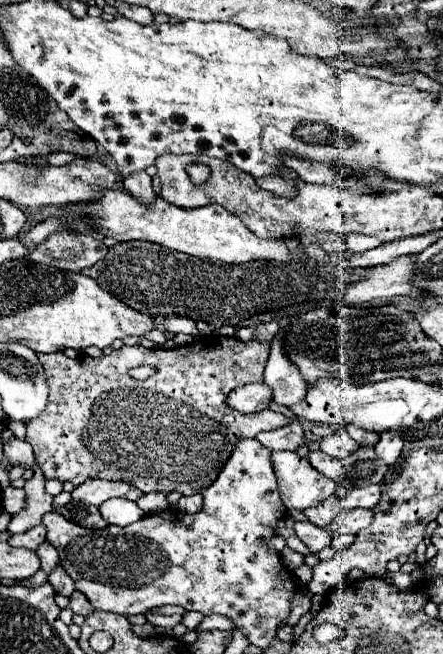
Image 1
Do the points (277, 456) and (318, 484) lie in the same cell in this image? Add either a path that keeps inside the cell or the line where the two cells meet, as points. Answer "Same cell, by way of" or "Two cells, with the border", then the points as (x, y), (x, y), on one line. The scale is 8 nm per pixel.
Same cell, by way of (299, 489)

